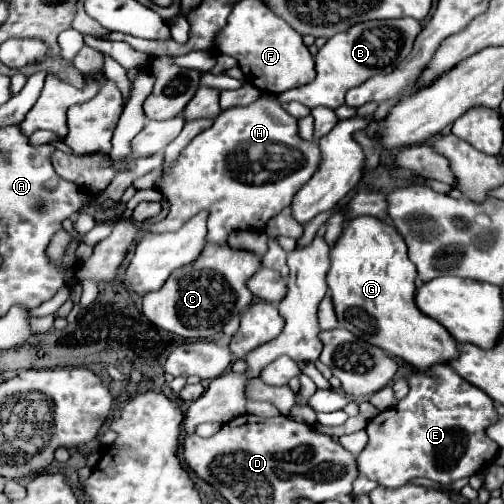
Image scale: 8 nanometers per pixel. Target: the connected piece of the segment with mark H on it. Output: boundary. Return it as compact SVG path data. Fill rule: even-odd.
M261 94L255 102L247 106L223 110L215 118L215 124L209 130L201 132L197 138L193 138L169 172L158 178L155 187L167 197L170 210L162 221L157 225L156 223L151 225L149 230L173 232L201 210L211 212L207 222L209 242L217 244L225 242L231 230L265 230L267 220L277 216L285 206L289 206L297 190L307 182L309 176L313 176L313 172L317 170L317 162L319 162L317 144L311 144L299 136L297 120L281 108L277 98Z

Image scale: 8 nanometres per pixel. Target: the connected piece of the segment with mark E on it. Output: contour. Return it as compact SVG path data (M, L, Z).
M435 364L431 370L423 374L415 374L409 378L409 394L399 400L397 406L379 412L367 426L369 444L357 456L359 474L375 480L387 488L399 488L413 478L431 478L443 486L449 486L461 478L473 476L475 472L483 470L491 464L499 446L487 438L485 428L497 420L495 402L479 388L465 382L451 366Z

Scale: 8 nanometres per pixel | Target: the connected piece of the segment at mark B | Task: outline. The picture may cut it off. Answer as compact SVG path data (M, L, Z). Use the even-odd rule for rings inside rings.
M401 18L401 20L361 22L349 28L347 32L331 36L325 42L325 46L319 48L319 52L315 54L317 78L303 88L287 90L283 94L283 102L297 100L307 108L327 106L331 110L337 110L339 106L345 104L345 92L349 92L349 88L361 86L365 80L369 80L375 74L389 74L395 68L395 64L405 60L419 32L421 32L421 24L417 20Z

